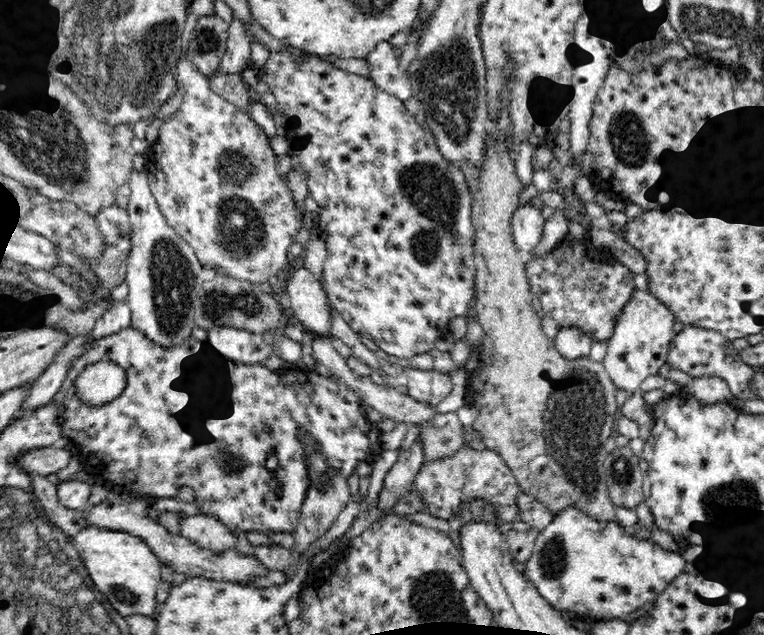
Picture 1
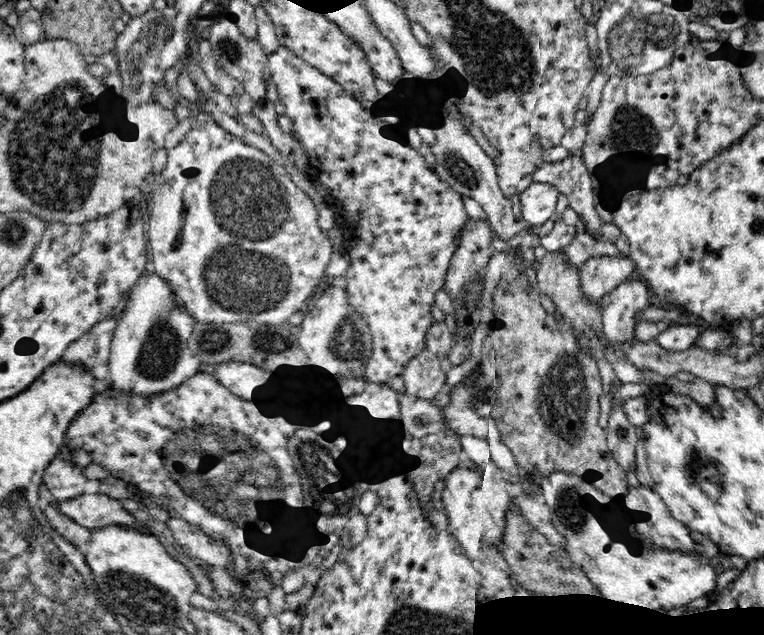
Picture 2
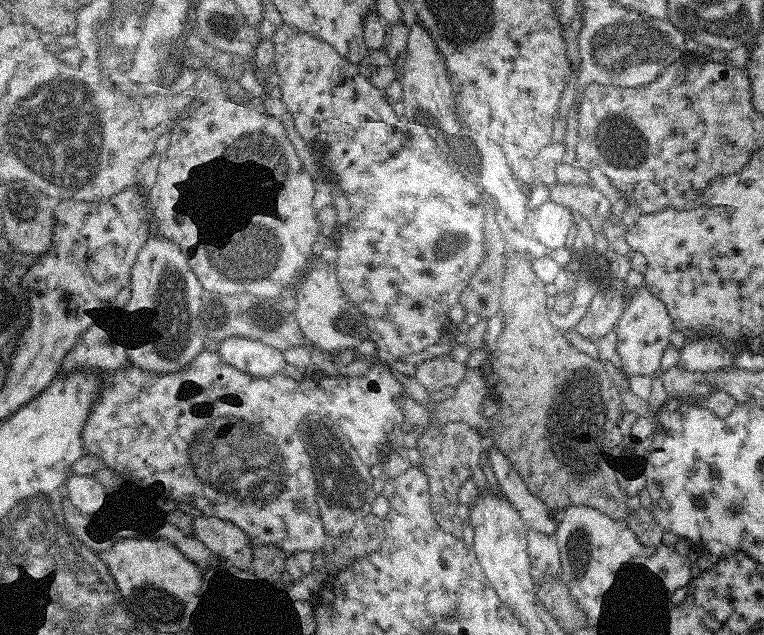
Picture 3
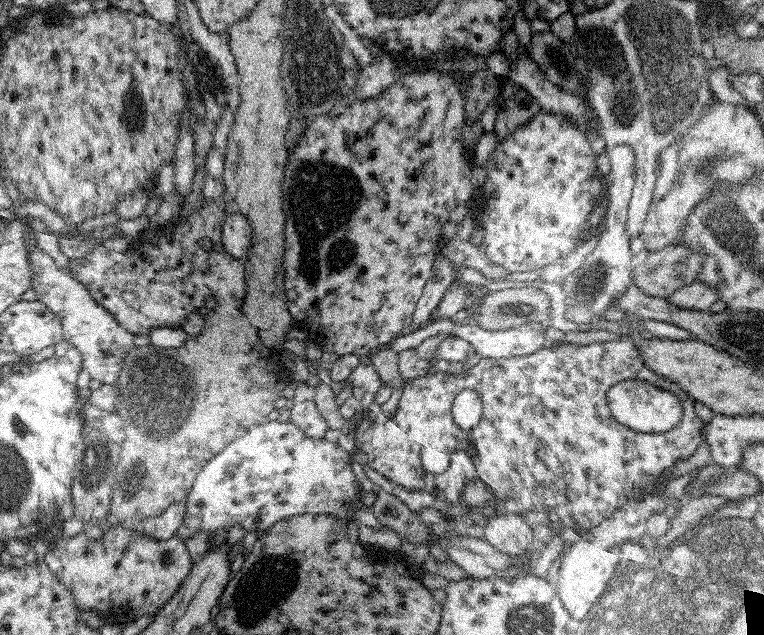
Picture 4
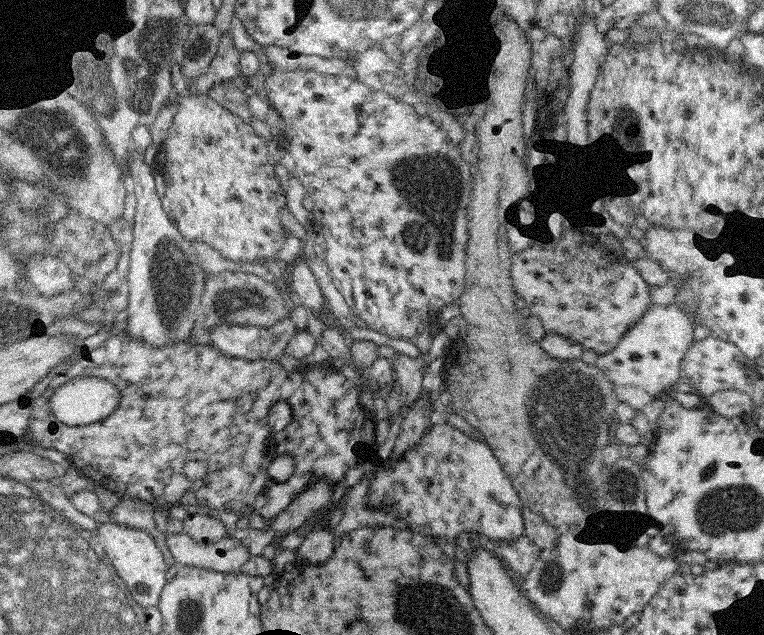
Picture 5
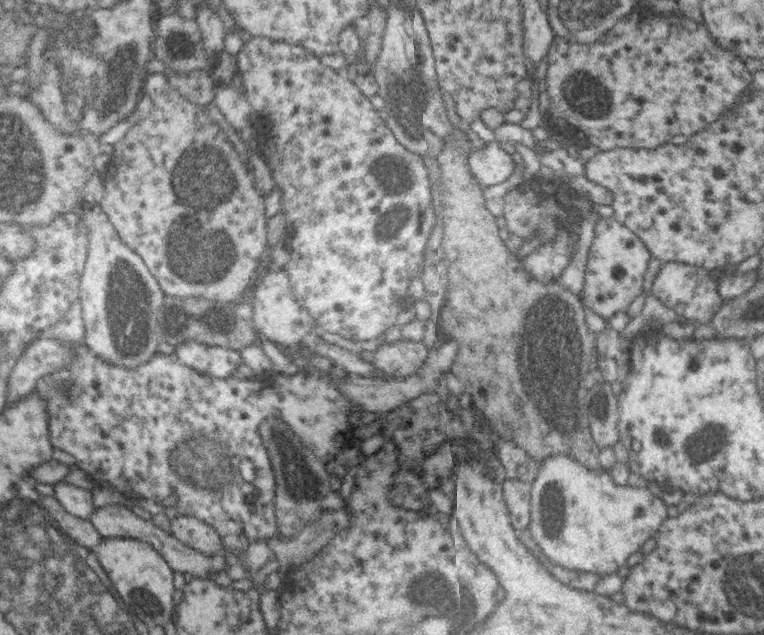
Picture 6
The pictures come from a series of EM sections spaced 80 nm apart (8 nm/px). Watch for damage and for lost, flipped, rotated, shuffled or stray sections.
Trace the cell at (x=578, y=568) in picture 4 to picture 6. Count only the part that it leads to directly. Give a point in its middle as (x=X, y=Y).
(x=144, y=581)

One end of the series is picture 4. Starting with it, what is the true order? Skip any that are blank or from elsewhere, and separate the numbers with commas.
4, 5, 1, 6, 3, 2

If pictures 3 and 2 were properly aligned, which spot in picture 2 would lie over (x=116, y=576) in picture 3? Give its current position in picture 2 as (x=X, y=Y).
(x=96, y=563)

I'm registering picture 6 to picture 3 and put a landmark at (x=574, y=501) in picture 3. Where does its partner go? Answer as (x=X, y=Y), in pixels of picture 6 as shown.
(x=548, y=446)

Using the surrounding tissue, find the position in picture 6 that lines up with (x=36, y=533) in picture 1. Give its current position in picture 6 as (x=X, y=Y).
(x=58, y=546)

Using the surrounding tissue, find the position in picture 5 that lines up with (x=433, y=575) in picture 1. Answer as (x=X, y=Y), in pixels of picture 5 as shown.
(x=427, y=588)

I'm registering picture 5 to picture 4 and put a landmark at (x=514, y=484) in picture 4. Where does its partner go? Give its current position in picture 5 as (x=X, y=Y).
(x=224, y=479)

